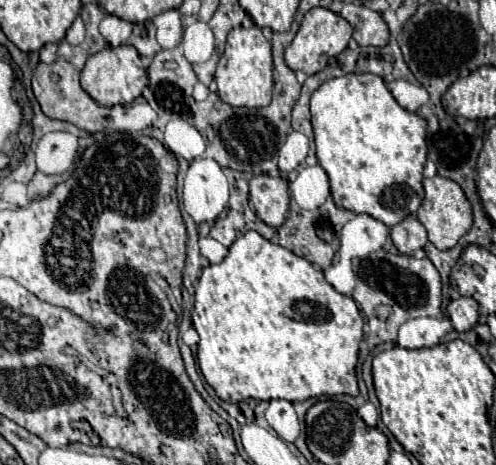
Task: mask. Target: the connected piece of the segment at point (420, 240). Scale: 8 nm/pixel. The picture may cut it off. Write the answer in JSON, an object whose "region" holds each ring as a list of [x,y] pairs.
{"region":[[[415,215],[405,217],[401,223],[391,227],[391,239],[399,253],[413,255],[417,249],[423,249],[427,243],[427,231]]]}

